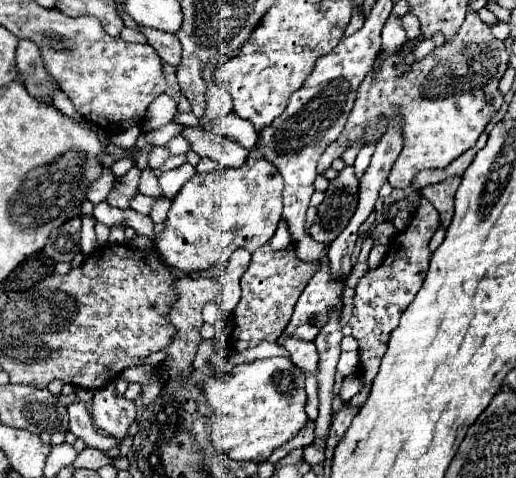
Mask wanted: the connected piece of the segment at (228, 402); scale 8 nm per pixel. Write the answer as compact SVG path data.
M272 357L272 359L258 359L258 361L252 361L252 363L242 363L242 365L236 365L234 369L232 369L232 373L228 373L228 375L224 375L222 379L218 379L218 377L208 377L208 379L204 379L202 381L202 393L204 393L204 397L208 399L208 403L212 403L212 409L214 409L214 445L216 445L216 449L218 449L218 453L224 453L226 457L230 457L230 459L238 459L238 461L266 461L268 459L268 455L276 449L276 447L280 447L280 445L284 445L284 443L288 443L304 425L306 425L306 421L308 421L308 417L306 417L306 411L304 411L304 405L306 405L306 393L304 393L304 373L290 361L290 359L286 359L286 357Z

